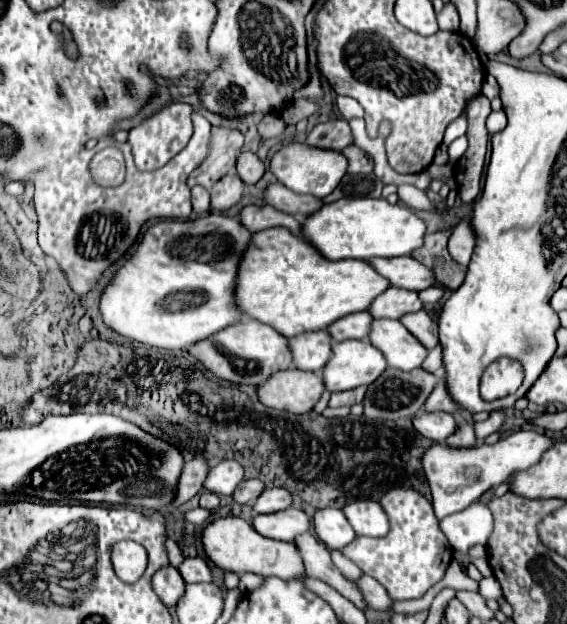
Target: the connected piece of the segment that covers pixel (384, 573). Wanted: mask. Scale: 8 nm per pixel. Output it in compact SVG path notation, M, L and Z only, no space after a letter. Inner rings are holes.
M396 487L380 497L380 505L390 521L390 531L386 533L386 537L358 537L342 547L340 553L356 563L362 573L374 577L380 585L384 585L392 599L409 600L422 597L432 585L436 585L444 577L452 561L452 547L438 529L438 519L434 515L432 503L414 489Z

